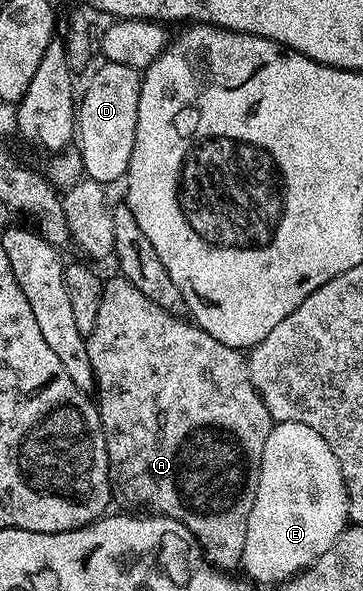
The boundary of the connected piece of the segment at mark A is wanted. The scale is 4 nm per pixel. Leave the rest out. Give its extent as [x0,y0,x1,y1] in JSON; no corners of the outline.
[85,275,275,571]

